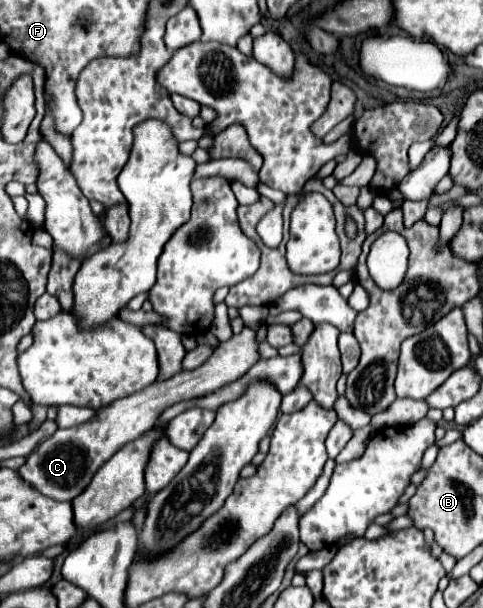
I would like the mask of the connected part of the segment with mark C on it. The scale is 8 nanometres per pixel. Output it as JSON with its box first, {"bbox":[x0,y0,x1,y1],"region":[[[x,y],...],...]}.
{"bbox":[19,327,259,501],"region":[[[243,327],[239,335],[233,335],[227,343],[221,343],[201,367],[193,371],[181,371],[169,381],[153,383],[141,389],[141,393],[133,393],[121,401],[113,401],[113,405],[99,409],[97,417],[93,421],[87,421],[85,425],[57,429],[49,439],[39,443],[39,447],[27,457],[25,465],[19,469],[19,475],[25,481],[29,481],[33,487],[37,487],[43,495],[57,501],[71,501],[85,491],[85,487],[91,483],[97,469],[105,461],[109,461],[125,443],[141,437],[145,431],[155,427],[157,417],[163,409],[179,401],[201,397],[205,393],[219,389],[221,385],[235,381],[257,359],[259,359],[259,353],[257,353],[255,331],[249,327]]]}

